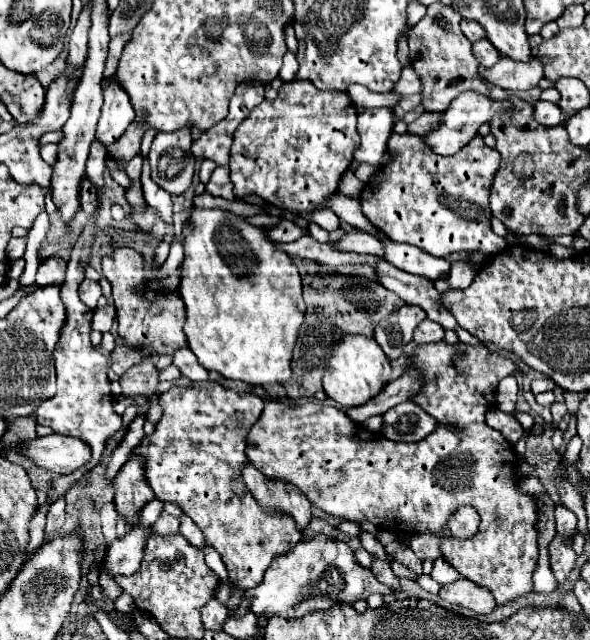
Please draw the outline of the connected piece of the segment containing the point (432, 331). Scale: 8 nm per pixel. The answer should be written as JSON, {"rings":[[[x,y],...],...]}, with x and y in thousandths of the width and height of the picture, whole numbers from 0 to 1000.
{"rings":[[[720,498],[717,505],[710,505],[710,511],[703,514],[700,533],[707,539],[714,536],[731,536],[731,533],[747,533],[751,530],[751,511],[744,505],[734,505],[727,498]]]}

